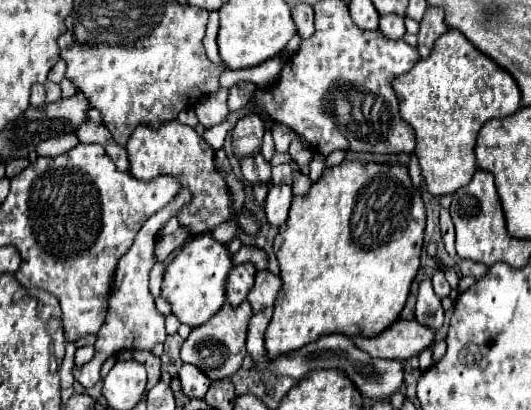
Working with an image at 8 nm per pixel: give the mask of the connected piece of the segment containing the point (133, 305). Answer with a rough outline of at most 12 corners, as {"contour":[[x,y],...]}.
{"contour":[[188,189],[150,217],[120,257],[96,355],[74,367],[86,389],[124,349],[166,339],[148,289],[158,231],[190,201]]}

